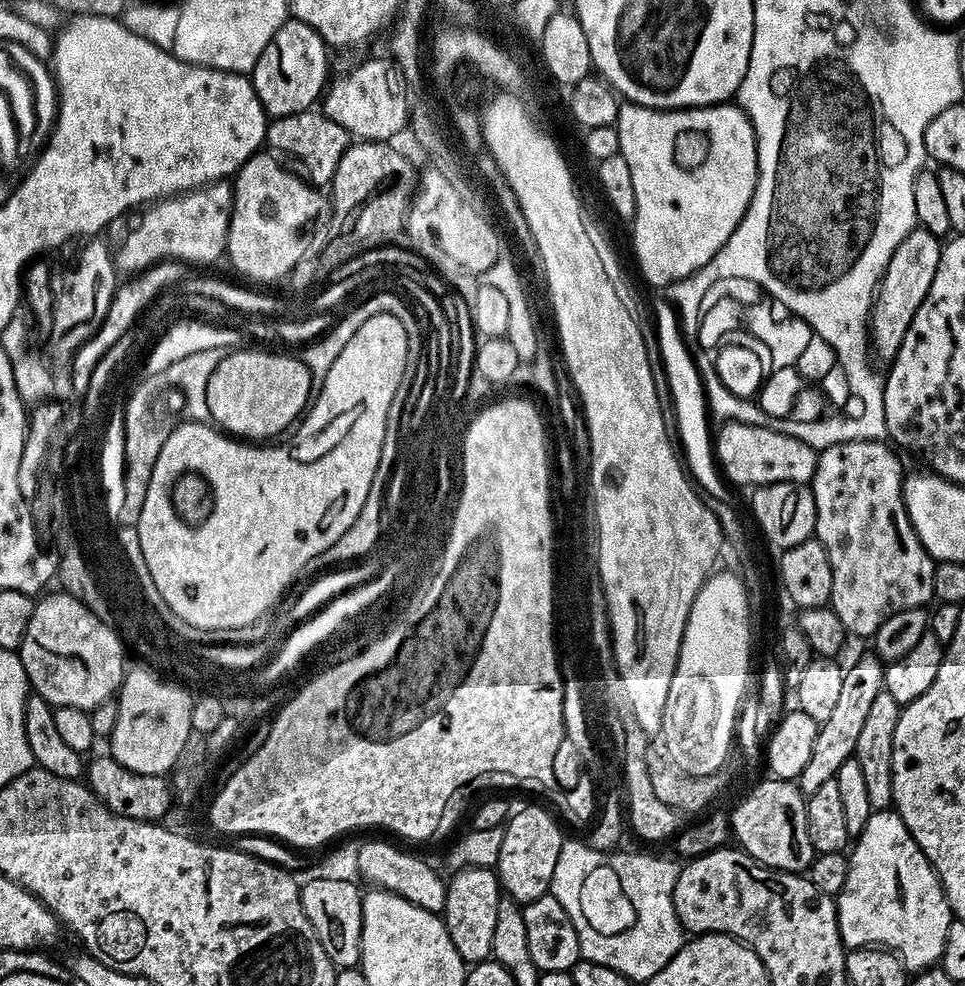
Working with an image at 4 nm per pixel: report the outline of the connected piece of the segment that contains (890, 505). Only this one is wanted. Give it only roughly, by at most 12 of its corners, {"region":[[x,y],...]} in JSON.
{"region":[[887,443],[819,449],[830,607],[875,637],[933,599],[936,564]]}

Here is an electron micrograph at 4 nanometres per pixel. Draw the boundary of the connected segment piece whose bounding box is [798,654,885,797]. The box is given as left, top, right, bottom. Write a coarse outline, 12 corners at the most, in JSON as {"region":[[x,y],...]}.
{"region":[[875,654],[844,668],[798,787],[812,796],[855,757],[870,705],[884,691]]}

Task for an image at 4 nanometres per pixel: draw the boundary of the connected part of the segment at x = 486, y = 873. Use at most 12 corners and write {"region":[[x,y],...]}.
{"region":[[492,868],[451,874],[442,919],[465,965],[492,955]]}

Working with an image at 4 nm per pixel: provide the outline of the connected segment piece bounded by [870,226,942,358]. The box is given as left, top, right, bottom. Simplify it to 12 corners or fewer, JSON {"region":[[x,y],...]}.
{"region":[[919,226],[894,250],[870,313],[891,358],[934,282],[941,237]]}

